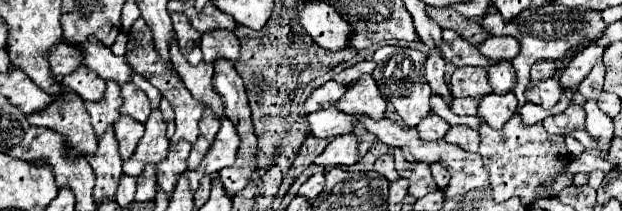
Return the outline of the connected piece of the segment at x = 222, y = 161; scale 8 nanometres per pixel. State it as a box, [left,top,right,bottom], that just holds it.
[184,117,240,191]

